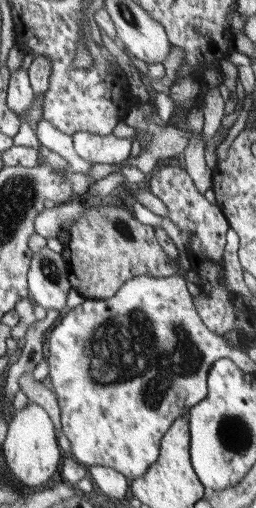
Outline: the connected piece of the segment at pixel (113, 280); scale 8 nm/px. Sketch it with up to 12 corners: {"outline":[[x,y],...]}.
{"outline":[[85,205],[62,256],[86,299],[174,276],[130,205]]}

